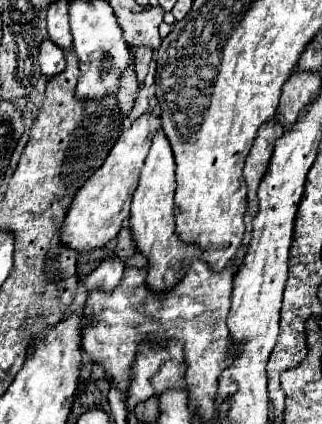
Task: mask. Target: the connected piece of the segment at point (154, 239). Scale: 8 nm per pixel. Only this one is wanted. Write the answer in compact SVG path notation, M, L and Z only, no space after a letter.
M162 129L156 131L156 137L152 139L150 153L146 157L146 163L140 173L140 185L132 199L132 213L130 213L130 229L132 239L142 255L148 255L148 287L152 291L168 291L172 285L176 285L182 277L180 271L174 269L176 263L186 263L194 257L200 256L200 247L196 243L184 243L176 235L176 223L174 223L174 191L176 191L176 163L174 153L170 147L168 137Z

